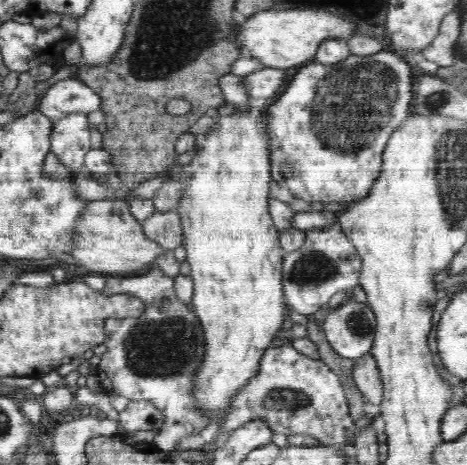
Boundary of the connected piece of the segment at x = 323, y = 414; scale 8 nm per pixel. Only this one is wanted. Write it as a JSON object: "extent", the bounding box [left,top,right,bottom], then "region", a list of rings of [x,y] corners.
{"extent":[214,344,359,447],"region":[[[283,344],[274,348],[269,345],[264,351],[263,359],[259,361],[256,375],[251,376],[251,379],[232,396],[228,401],[228,410],[220,413],[218,417],[219,427],[214,435],[214,441],[227,433],[231,434],[245,423],[255,421],[265,422],[275,434],[303,435],[309,441],[333,447],[347,446],[359,431],[359,423],[355,423],[350,416],[346,390],[338,376],[322,360],[310,359],[293,346]]]}

